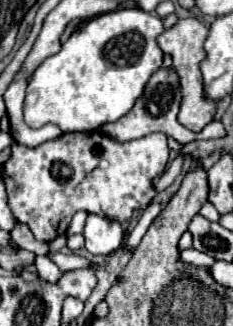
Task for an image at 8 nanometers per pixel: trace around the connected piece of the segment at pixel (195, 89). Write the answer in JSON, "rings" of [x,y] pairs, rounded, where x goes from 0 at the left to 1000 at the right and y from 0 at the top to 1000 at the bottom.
{"rings":[[[785,52],[785,58],[760,58],[760,71],[725,89],[708,89],[682,113],[674,113],[674,132],[691,144],[691,156],[708,169],[734,169],[734,212],[760,224],[768,236],[768,255],[777,255],[777,340],[760,353],[768,377],[820,402],[863,402],[888,377],[914,371],[923,359],[923,340],[931,340],[931,310],[923,304],[897,304],[880,291],[880,267],[871,267],[871,242],[863,242],[863,181],[880,181],[880,150],[871,150],[871,132],[897,107],[897,89],[837,52]]]}

